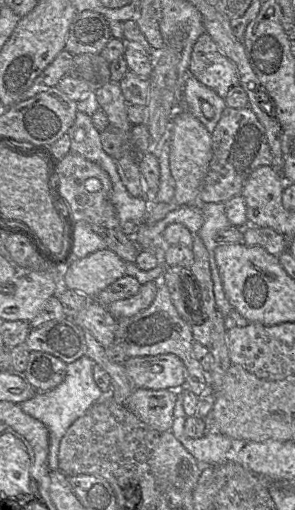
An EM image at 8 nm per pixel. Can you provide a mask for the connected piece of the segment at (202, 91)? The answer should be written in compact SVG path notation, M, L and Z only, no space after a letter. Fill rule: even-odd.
M189 76L185 82L184 98L185 108L212 133L221 118L223 110L227 107L224 99L193 76ZM203 102L207 102L214 107L213 118L209 119L203 115L201 110Z

